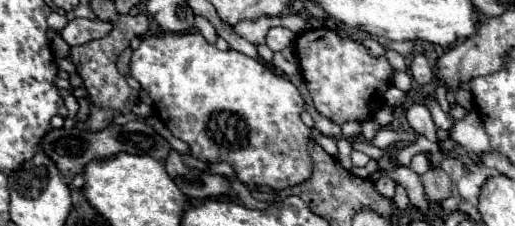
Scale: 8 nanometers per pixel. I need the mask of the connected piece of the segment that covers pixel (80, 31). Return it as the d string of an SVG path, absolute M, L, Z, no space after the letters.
M71 19L65 29L61 31L63 39L75 47L75 45L83 45L87 41L93 41L93 39L99 39L99 37L105 37L105 33L109 33L111 23L107 21L93 21L93 19Z

